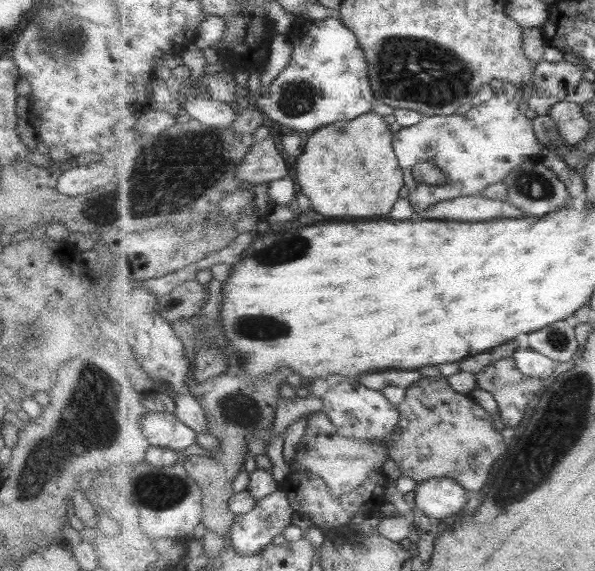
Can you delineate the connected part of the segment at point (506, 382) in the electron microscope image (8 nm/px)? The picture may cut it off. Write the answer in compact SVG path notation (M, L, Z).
M505 357L498 363L490 364L482 372L475 374L475 378L477 387L486 390L495 398L498 405L498 413L504 426L513 430L525 418L529 402L537 396L537 392L544 392L548 386L543 384L542 379L532 378L523 374L513 357Z

